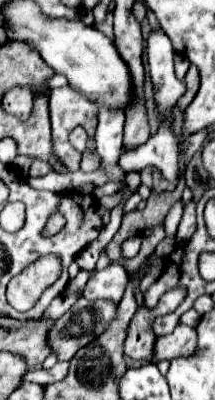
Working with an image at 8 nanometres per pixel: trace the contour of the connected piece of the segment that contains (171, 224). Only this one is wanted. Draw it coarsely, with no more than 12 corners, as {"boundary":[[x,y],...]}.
{"boundary":[[185,188],[181,199],[165,218],[165,232],[176,238],[185,204],[193,193]]}

